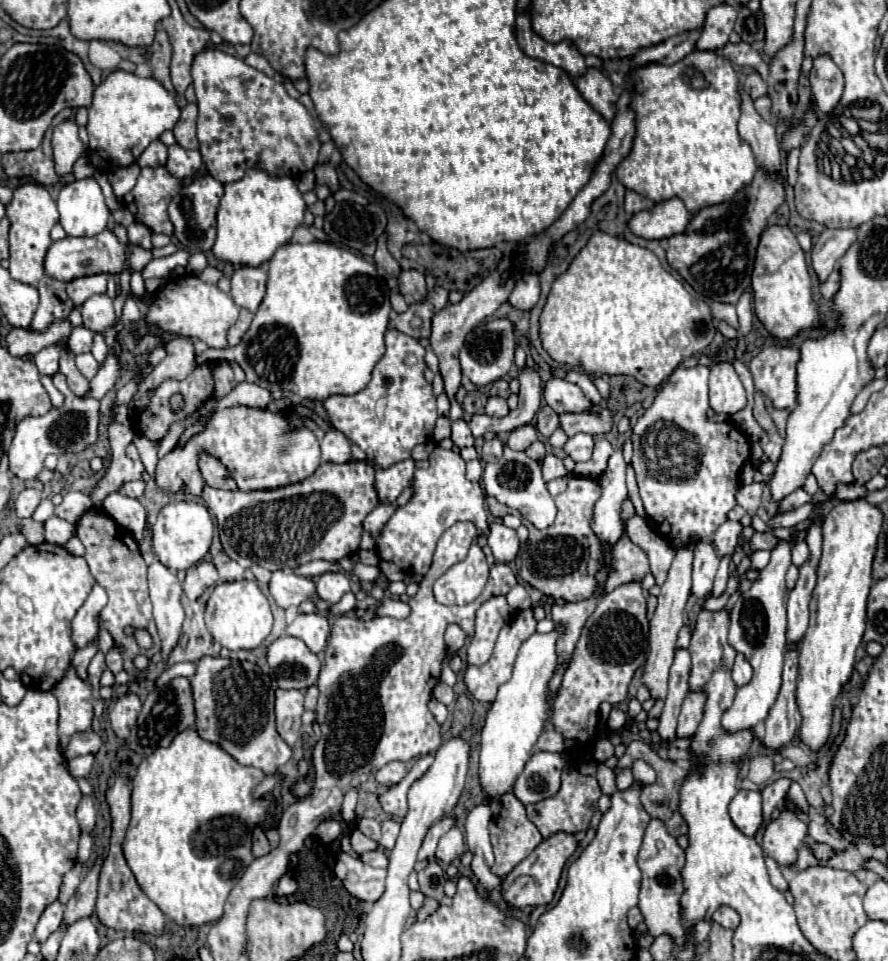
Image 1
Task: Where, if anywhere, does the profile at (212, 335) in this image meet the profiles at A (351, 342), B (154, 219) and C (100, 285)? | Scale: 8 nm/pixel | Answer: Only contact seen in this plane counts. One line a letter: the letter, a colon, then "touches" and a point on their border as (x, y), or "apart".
A: touches (218, 348)
B: apart
C: apart

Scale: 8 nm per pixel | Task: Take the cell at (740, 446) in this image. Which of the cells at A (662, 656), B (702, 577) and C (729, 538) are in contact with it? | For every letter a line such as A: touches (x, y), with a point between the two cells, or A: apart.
A: touches (686, 546)
B: touches (702, 539)
C: touches (718, 528)

